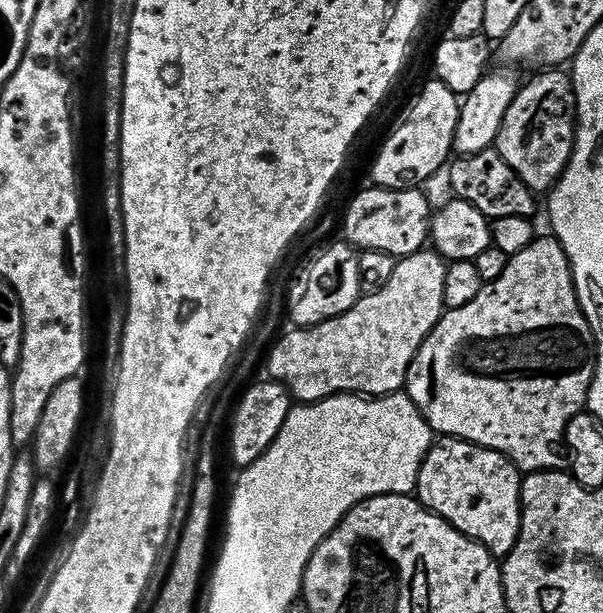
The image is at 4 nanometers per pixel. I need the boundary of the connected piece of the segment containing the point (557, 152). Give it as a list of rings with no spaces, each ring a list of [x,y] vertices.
[[[560,69],[541,71],[544,72],[529,83],[519,84],[514,101],[510,101],[510,109],[506,109],[506,117],[502,117],[494,144],[506,165],[510,165],[534,193],[555,187],[570,161],[576,140],[576,95],[572,92],[571,78],[565,72],[563,75]]]

